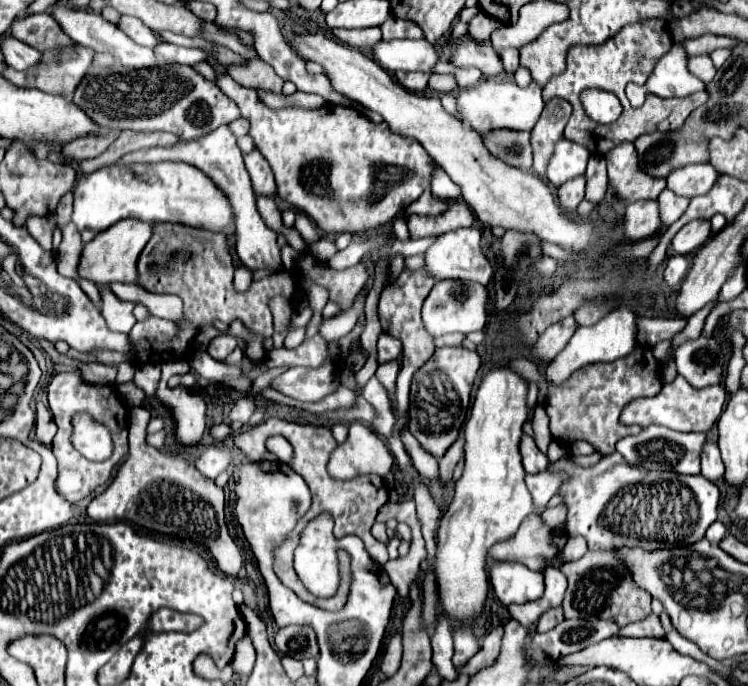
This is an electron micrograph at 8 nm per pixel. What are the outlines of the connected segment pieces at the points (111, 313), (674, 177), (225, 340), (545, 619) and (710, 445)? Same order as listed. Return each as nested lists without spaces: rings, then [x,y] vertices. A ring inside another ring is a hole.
[[[101,288],[101,296],[103,296],[101,314],[107,320],[107,326],[115,332],[129,334],[133,324],[137,322],[133,316],[133,304],[119,300],[117,296],[113,296],[113,292],[109,292],[109,288]]]
[[[693,164],[685,168],[677,168],[675,172],[667,174],[667,188],[677,192],[679,196],[695,198],[703,196],[713,188],[721,174],[711,164]]]
[[[223,334],[223,336],[217,336],[217,338],[213,338],[213,340],[209,342],[207,352],[209,352],[209,355],[213,359],[223,361],[225,356],[228,356],[235,348],[237,348],[237,344],[239,344],[239,342],[237,342],[235,336]]]
[[[557,606],[557,608],[551,608],[551,610],[549,610],[549,612],[545,612],[545,614],[541,616],[541,620],[537,622],[537,632],[547,632],[547,630],[555,628],[555,626],[557,626],[561,620],[563,620],[561,606]]]
[[[713,440],[705,444],[705,452],[701,454],[701,474],[709,478],[711,482],[717,482],[723,478],[723,460],[719,454],[719,448]]]

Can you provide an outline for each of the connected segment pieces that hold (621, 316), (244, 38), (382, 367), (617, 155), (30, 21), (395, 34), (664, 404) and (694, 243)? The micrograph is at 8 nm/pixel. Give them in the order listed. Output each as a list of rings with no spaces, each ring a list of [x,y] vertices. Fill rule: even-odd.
[[[619,306],[613,312],[609,312],[603,320],[599,320],[595,326],[577,328],[569,344],[563,348],[563,352],[559,352],[557,358],[545,368],[545,378],[549,384],[561,384],[581,366],[593,362],[613,362],[617,358],[629,356],[635,348],[637,348],[637,312],[631,306]]]
[[[219,26],[223,32],[231,32],[231,34],[235,34],[239,40],[241,40],[241,44],[243,46],[247,46],[247,48],[255,48],[255,42],[253,42],[253,34],[251,32],[247,32],[247,30],[239,30],[239,28],[227,28],[227,26]]]
[[[389,360],[389,362],[379,364],[379,368],[375,372],[377,380],[385,386],[387,394],[389,394],[393,416],[397,416],[397,408],[395,408],[395,380],[397,380],[397,374],[399,374],[399,362],[397,360]]]
[[[621,142],[605,154],[605,160],[611,186],[625,204],[633,204],[637,200],[657,200],[657,196],[665,190],[665,178],[655,178],[641,170],[633,142]]]
[[[47,12],[15,18],[11,24],[11,34],[31,48],[37,48],[39,52],[75,44],[73,40],[69,40],[69,36],[65,36],[61,26]]]
[[[389,18],[379,28],[383,32],[383,40],[393,40],[393,38],[419,40],[419,38],[423,38],[421,30],[417,30],[413,22],[405,22],[405,20],[399,20],[399,18]]]
[[[677,376],[673,382],[663,384],[661,392],[653,398],[635,398],[621,412],[621,424],[631,426],[637,424],[641,428],[659,424],[677,432],[707,432],[719,420],[725,406],[727,392],[717,386],[693,388],[683,376]]]
[[[691,220],[685,224],[671,240],[673,250],[677,254],[691,254],[701,248],[711,236],[711,222],[709,220]]]

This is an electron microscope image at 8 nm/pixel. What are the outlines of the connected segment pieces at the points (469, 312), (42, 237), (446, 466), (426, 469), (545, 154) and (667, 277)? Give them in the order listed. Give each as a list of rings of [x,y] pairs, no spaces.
[[[437,280],[423,304],[423,324],[433,338],[449,332],[469,334],[475,330],[483,330],[489,314],[489,302],[491,302],[491,292],[487,286],[475,282],[465,284],[461,280]]]
[[[33,216],[27,220],[27,230],[29,234],[45,248],[45,250],[53,250],[51,248],[51,236],[53,236],[53,230],[57,228],[57,224],[51,220],[51,218],[39,218],[39,216]]]
[[[457,438],[449,450],[443,454],[443,458],[439,460],[439,482],[441,484],[447,484],[451,478],[453,478],[453,470],[457,466],[457,462],[461,460],[463,456],[463,444],[465,444],[465,438]]]
[[[405,424],[405,428],[401,428],[401,440],[403,440],[403,446],[413,462],[413,468],[427,480],[435,482],[437,480],[437,460],[435,456],[431,456],[417,440],[415,436],[409,432],[409,426]]]
[[[551,100],[545,104],[545,110],[541,114],[541,120],[531,130],[533,140],[533,172],[537,172],[539,178],[545,178],[547,164],[553,154],[555,142],[563,136],[563,128],[571,116],[571,106],[565,100]]]
[[[671,256],[671,258],[667,260],[665,272],[663,272],[663,280],[665,280],[671,288],[675,288],[675,286],[681,284],[681,280],[683,280],[685,274],[687,274],[687,270],[689,270],[689,260],[687,260],[685,256]]]

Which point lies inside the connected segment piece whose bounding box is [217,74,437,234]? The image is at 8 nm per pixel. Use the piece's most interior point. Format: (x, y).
(350, 175)

